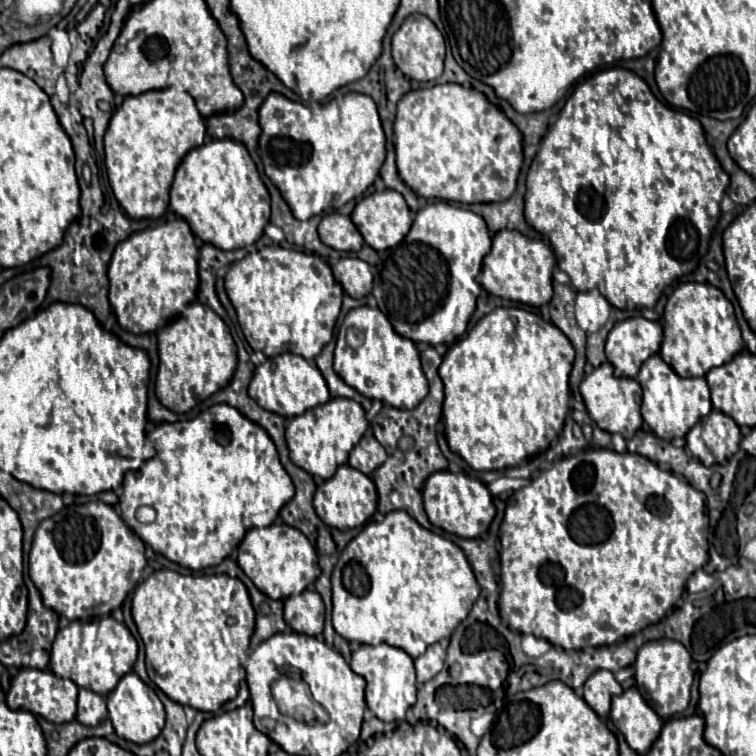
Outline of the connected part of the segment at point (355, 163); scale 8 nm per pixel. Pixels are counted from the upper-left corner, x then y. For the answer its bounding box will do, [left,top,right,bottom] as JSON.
[259,94,385,220]

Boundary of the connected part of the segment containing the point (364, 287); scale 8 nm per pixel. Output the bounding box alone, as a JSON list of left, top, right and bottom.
[333,256,373,298]

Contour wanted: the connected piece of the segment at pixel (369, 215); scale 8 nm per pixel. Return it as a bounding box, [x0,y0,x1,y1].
[351,190,411,250]

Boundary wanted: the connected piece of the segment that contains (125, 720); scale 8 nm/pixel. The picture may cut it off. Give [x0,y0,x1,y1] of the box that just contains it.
[107,672,165,744]

